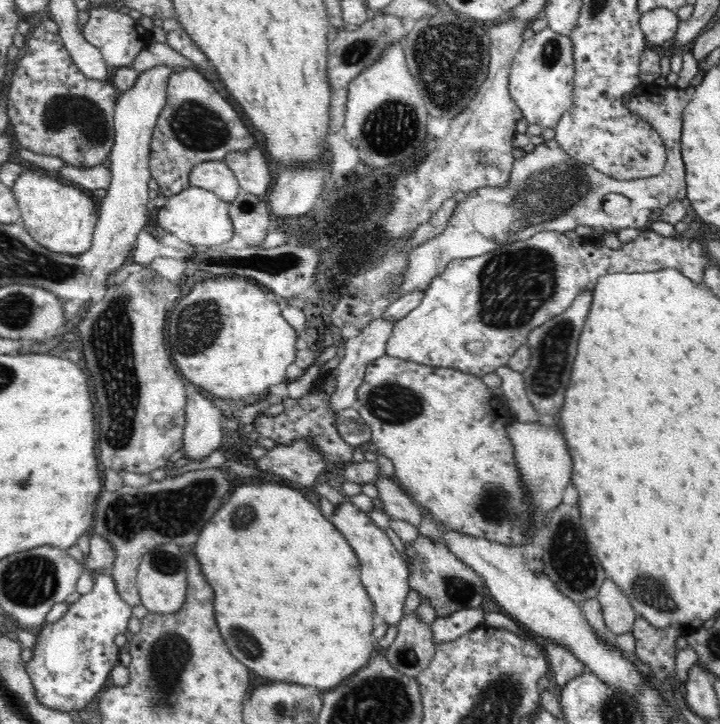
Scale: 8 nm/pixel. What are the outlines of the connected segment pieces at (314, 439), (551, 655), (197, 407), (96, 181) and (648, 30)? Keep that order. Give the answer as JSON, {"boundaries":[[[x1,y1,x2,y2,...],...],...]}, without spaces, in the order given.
{"boundaries":[[[331,375,321,378,314,384,307,395,298,399,283,400,283,412,270,415,267,412,258,414,252,423,256,428,256,435,272,438,278,445,289,445,298,439,306,439,316,451,322,453,330,462,351,461,355,446,348,444,337,429,337,414,330,409,330,396,336,388,336,381]],[[542,638,541,648,550,661,552,674,557,686,564,688,572,678,580,676,587,671,587,668,567,649,547,638]],[[188,380,186,390,186,426,180,450,185,452,184,457,200,461,220,448,224,418,220,408,216,408,207,395]],[[66,165,53,173,54,177,78,184,78,186,90,190,108,190,112,182,112,173,110,168,102,165,96,165,92,168,81,169,78,167]],[[654,8,650,12,640,14,640,28,646,40,653,48,661,49,672,42,678,30,677,14,667,8]]]}

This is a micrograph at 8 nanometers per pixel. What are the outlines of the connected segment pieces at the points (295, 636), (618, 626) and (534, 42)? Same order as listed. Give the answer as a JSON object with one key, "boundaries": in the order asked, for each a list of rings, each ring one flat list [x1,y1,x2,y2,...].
{"boundaries":[[[282,484,238,485,200,530,192,548,214,588,218,628,230,652,272,682,332,690,364,668,374,652,374,603,360,580,360,563,344,535,302,493]],[[607,578,600,586,596,598,599,600,605,623,614,635,626,634,632,630,638,614,614,581]],[[542,29,541,33,534,33,532,38,522,40,510,70,509,91,528,124,554,129,562,114,572,107,574,63,573,45,568,36]]]}

